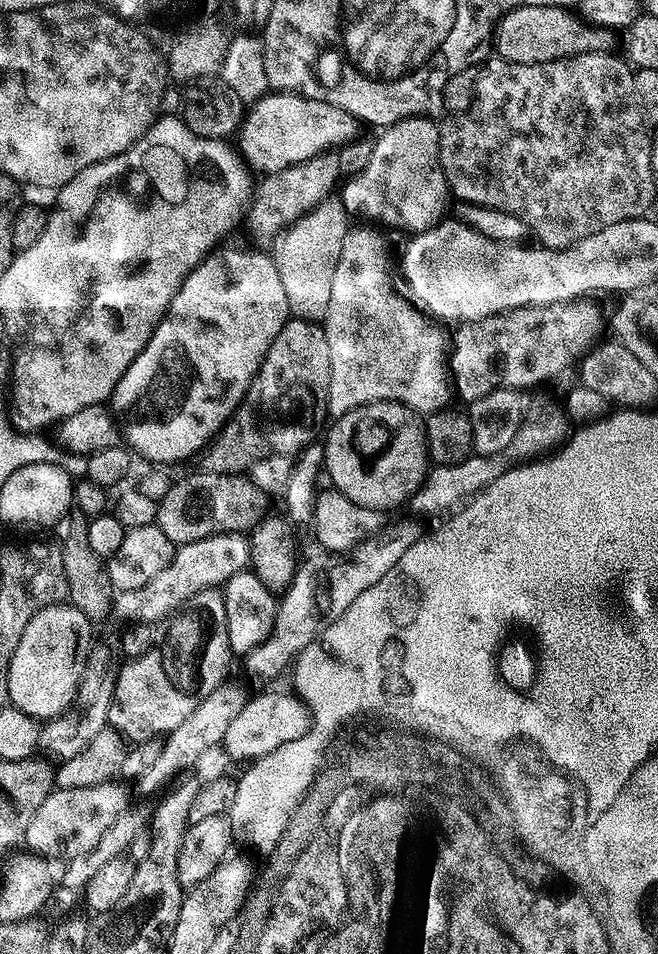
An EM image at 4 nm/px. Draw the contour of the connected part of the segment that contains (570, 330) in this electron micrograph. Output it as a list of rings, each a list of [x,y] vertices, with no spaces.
[[[579,298],[563,303],[511,308],[509,312],[499,312],[496,316],[482,318],[459,325],[450,354],[450,378],[454,392],[471,402],[490,394],[495,388],[529,390],[535,384],[544,384],[555,376],[560,376],[568,367],[584,359],[594,347],[595,336],[600,332],[600,320],[596,317],[595,299]]]

